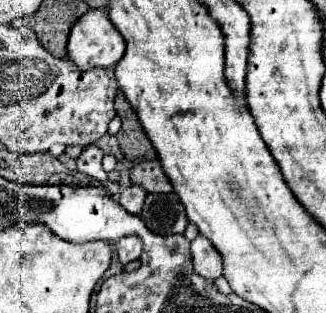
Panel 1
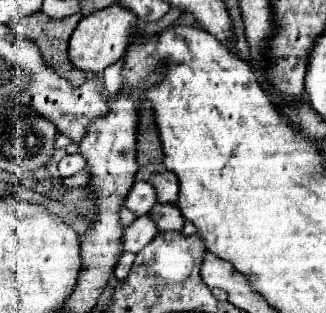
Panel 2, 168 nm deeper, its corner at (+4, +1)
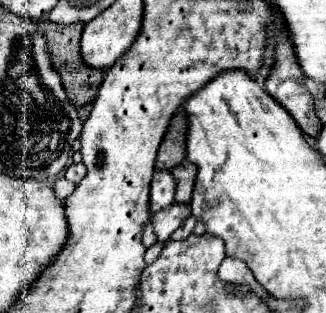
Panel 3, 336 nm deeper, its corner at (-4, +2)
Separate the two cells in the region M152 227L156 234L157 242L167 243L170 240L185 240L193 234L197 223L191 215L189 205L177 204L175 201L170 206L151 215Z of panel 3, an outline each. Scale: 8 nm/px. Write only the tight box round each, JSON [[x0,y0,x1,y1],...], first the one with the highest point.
[[150,201,191,243],[170,215,197,240]]

